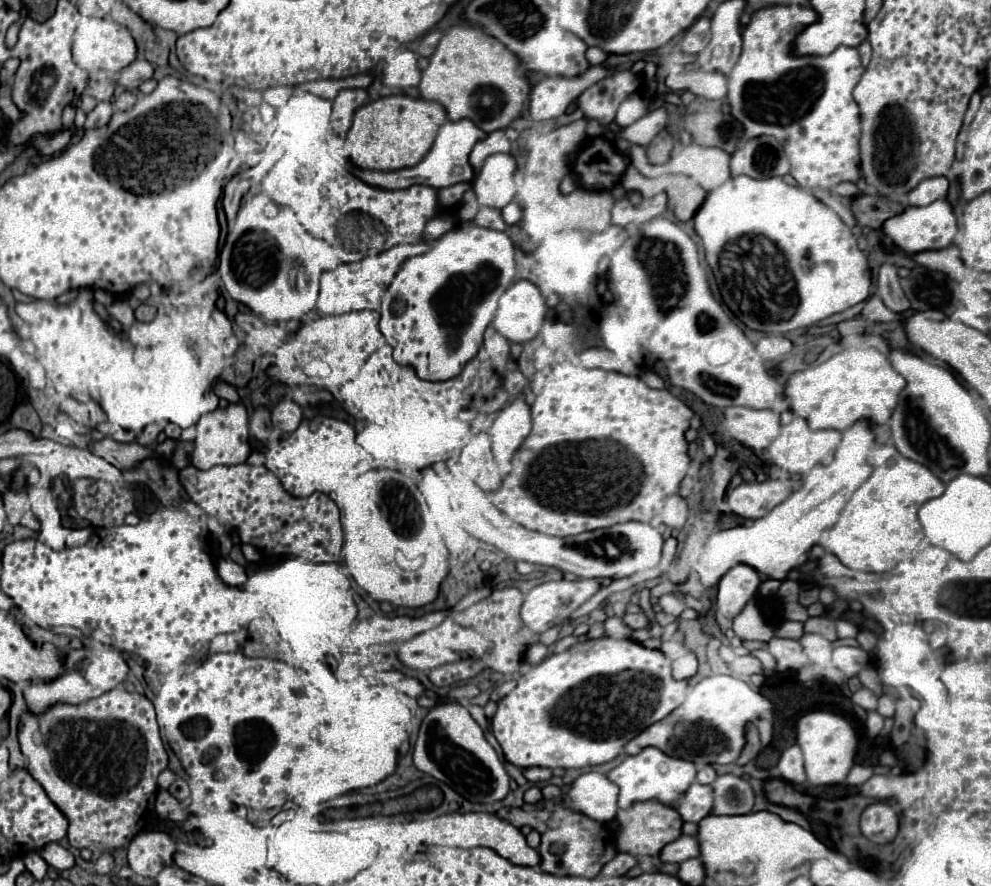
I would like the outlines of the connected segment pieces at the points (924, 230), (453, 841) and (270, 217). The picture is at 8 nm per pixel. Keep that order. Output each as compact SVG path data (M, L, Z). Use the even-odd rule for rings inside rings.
M938 199L936 203L930 203L928 207L906 207L902 215L892 217L884 223L882 233L890 237L904 255L914 255L918 251L948 247L958 233L958 221L956 221L952 205L946 199Z
M448 813L440 815L436 819L420 823L418 831L424 843L432 845L444 845L444 847L488 847L496 851L500 857L508 859L510 863L516 863L520 867L536 867L540 865L540 855L536 849L528 847L526 837L518 827L508 823L506 819L500 819L492 813Z
M260 193L240 207L238 217L234 221L234 229L228 233L224 249L220 253L218 273L230 297L246 305L254 315L268 321L290 321L314 309L318 299L318 279L322 271L336 267L338 267L338 255L324 239L316 239L314 235L304 231L304 227L296 221L290 207L276 205L264 193Z

